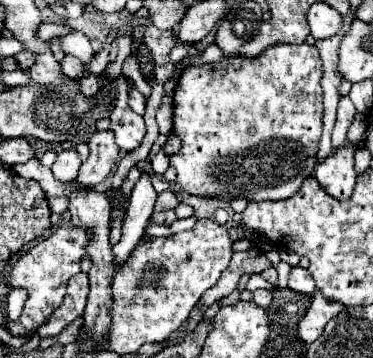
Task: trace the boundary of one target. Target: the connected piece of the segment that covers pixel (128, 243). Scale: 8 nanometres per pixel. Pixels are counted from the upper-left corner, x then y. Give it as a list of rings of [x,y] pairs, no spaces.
[[[143,171],[141,179],[131,191],[129,197],[129,207],[125,213],[125,221],[121,227],[121,239],[117,245],[113,245],[113,267],[115,271],[125,263],[129,253],[135,249],[139,239],[145,235],[145,225],[151,219],[153,213],[153,203],[155,203],[157,191],[151,185],[151,175]]]

